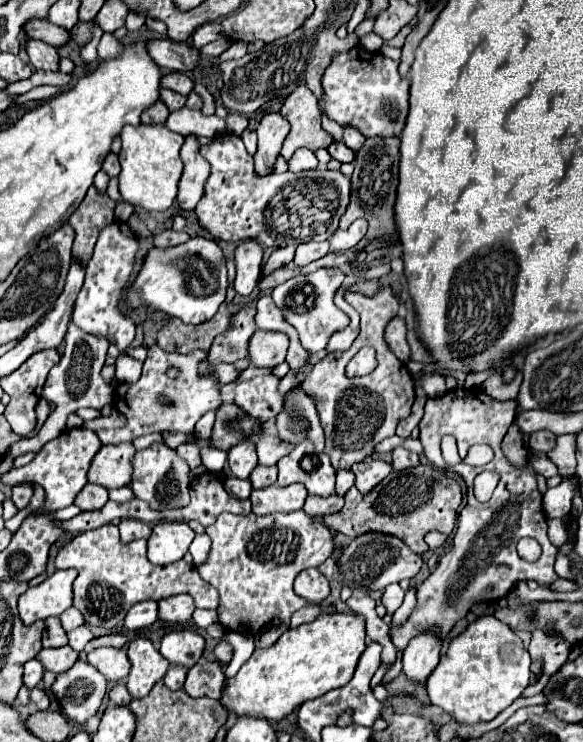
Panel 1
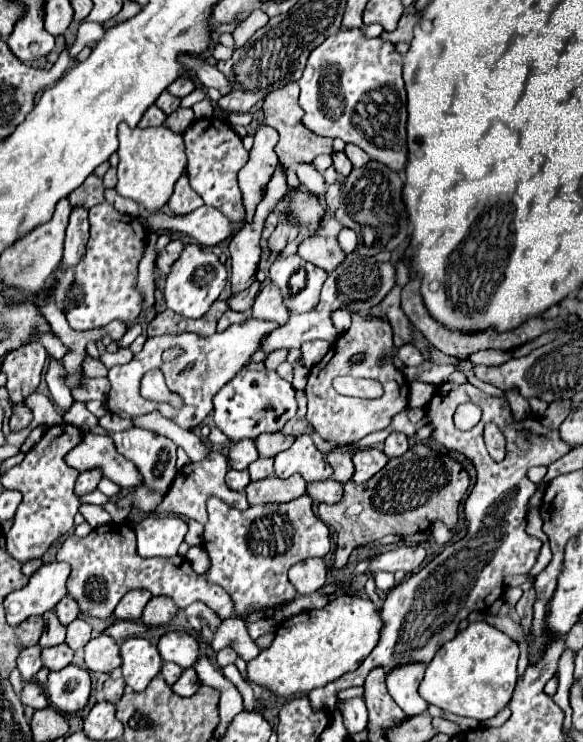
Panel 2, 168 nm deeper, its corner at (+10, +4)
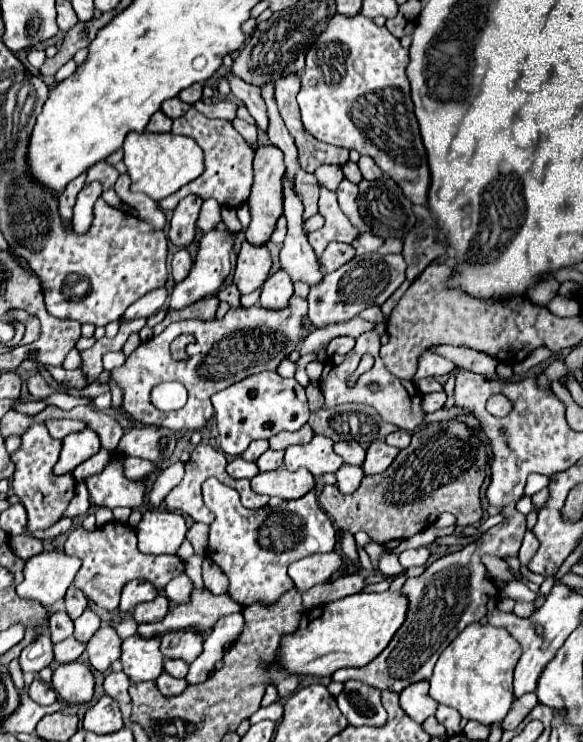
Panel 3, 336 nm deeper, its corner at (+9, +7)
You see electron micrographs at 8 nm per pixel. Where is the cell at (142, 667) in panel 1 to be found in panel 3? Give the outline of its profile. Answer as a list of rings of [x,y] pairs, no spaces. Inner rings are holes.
[[[139,634],[123,640],[123,672],[131,682],[157,680],[163,672],[163,658],[159,652],[159,638],[141,638]]]

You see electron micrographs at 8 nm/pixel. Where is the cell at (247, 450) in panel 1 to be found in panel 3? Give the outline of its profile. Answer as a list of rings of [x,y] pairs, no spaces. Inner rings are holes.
[[[255,440],[255,442],[249,444],[249,448],[241,456],[245,456],[245,460],[257,460],[267,448],[269,448],[267,440]]]

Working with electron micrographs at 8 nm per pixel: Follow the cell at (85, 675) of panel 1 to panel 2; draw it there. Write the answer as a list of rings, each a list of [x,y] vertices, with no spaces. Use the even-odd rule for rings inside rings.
[[[72,663],[60,671],[50,671],[46,681],[46,695],[50,703],[66,715],[74,715],[82,711],[90,697],[88,671]]]

